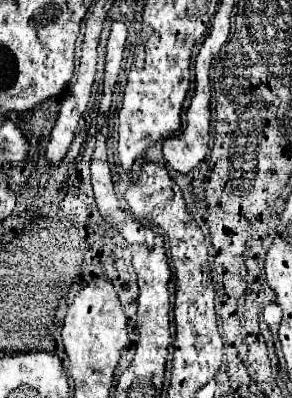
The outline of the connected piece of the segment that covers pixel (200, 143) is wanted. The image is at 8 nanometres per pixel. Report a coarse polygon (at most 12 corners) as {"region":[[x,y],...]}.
{"region":[[209,77],[195,95],[181,135],[163,143],[165,163],[189,173],[209,151]]}

